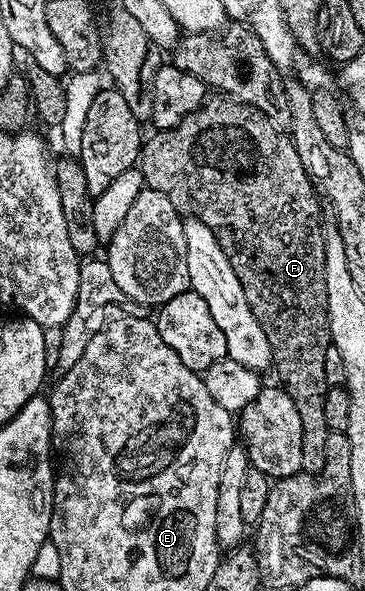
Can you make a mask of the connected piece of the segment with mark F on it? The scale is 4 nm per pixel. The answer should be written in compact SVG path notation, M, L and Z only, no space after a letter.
M214 95L201 109L192 111L175 129L159 129L145 138L140 168L145 188L160 191L180 215L190 212L216 235L220 247L244 287L244 295L264 331L274 356L272 365L282 376L281 388L296 403L304 427L302 472L319 473L328 463L326 444L331 430L324 423L324 395L328 388L324 359L330 344L328 287L324 283L324 224L318 218L319 194L304 171L293 140L251 107L230 95Z

